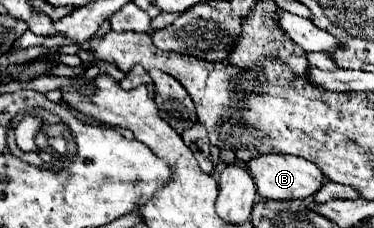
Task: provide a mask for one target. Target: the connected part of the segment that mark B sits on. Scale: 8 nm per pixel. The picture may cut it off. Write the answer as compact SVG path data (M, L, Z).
M269 154L269 156L249 160L247 168L257 184L257 192L265 200L305 200L317 194L325 182L325 176L323 172L319 172L319 166L307 162L305 158L297 158L297 156Z

